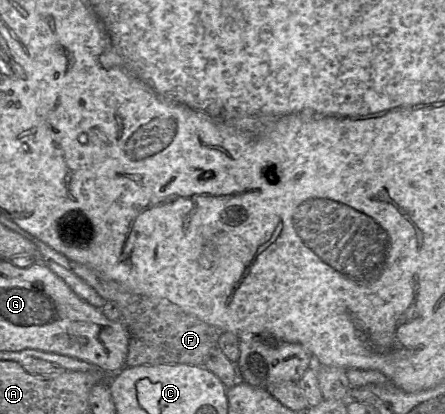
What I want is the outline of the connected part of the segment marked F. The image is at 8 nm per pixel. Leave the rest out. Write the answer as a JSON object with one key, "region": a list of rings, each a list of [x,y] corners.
{"region":[[[70,261],[70,267],[75,275],[91,286],[104,300],[117,305],[120,321],[129,334],[125,361],[127,367],[160,364],[203,366],[210,351],[218,345],[219,330],[185,313],[168,300],[135,294],[84,264]]]}

